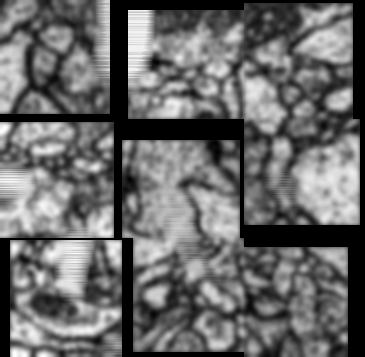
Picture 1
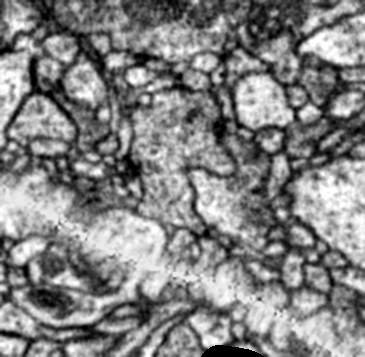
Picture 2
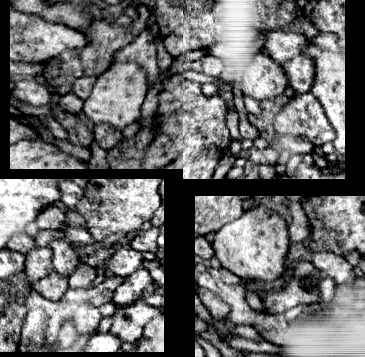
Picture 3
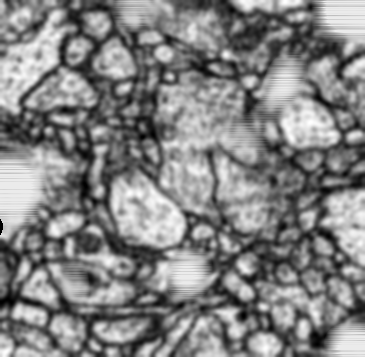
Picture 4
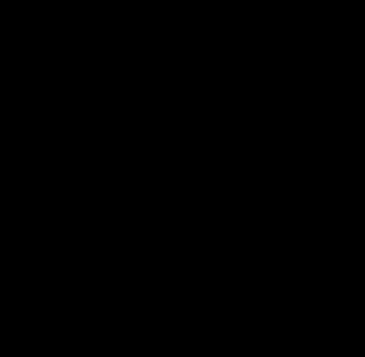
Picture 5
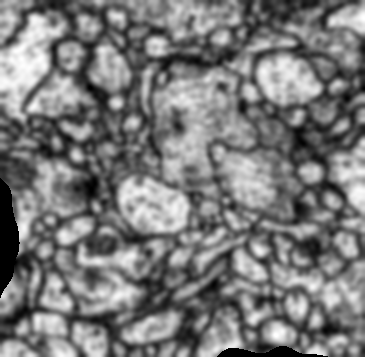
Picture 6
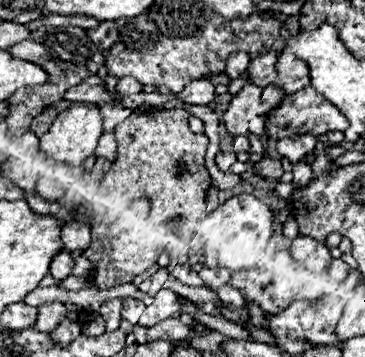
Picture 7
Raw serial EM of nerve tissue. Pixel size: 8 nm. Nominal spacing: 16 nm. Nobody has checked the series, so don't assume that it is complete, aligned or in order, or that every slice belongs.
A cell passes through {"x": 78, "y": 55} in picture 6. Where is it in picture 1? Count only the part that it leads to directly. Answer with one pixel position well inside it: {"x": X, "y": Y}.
{"x": 43, "y": 65}

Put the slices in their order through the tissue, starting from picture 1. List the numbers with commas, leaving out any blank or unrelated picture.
1, 2, 3, 4, 6, 7

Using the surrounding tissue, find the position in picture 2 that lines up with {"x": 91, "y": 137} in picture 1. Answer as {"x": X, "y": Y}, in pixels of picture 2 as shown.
{"x": 91, "y": 139}

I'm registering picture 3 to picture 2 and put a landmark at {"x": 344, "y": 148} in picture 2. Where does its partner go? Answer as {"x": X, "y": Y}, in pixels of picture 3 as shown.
{"x": 39, "y": 131}

